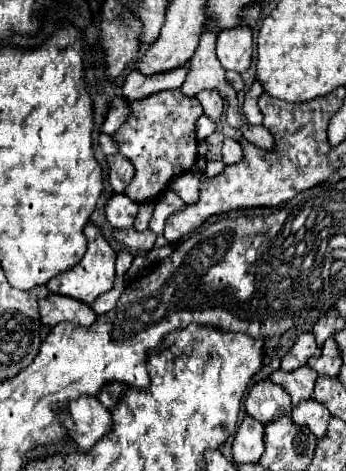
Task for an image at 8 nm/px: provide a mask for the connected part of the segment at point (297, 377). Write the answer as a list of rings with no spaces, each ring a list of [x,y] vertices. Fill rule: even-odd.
[[[301,367],[291,373],[283,373],[283,371],[271,373],[271,381],[281,385],[291,395],[293,405],[299,405],[299,401],[311,399],[315,379],[317,379],[317,373],[309,367]]]

